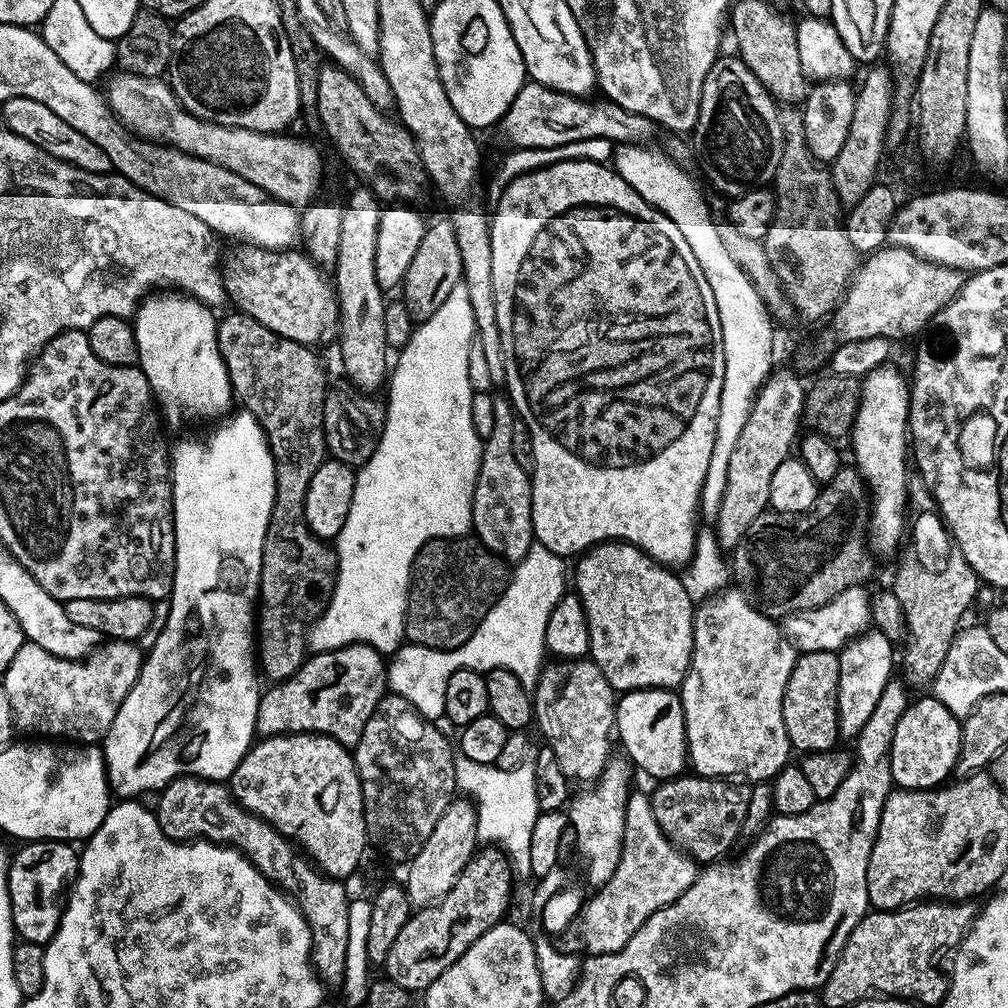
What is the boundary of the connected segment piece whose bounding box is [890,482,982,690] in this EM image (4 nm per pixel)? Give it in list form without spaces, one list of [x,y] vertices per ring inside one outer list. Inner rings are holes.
[[[916,482],[911,485],[910,496],[914,504],[916,500],[921,512],[913,520],[911,517],[906,543],[898,556],[900,565],[896,568],[896,581],[890,584],[890,589],[901,603],[907,628],[907,639],[902,648],[902,679],[909,689],[916,690],[927,684],[929,687],[935,681],[938,670],[942,670],[942,662],[946,662],[946,654],[950,654],[956,633],[961,631],[960,619],[975,602],[976,591],[982,588],[982,581],[966,562],[939,511],[933,510],[932,493],[923,483]]]

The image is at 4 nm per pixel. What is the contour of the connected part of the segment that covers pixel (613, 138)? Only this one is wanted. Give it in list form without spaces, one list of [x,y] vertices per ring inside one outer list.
[[[530,80],[515,95],[512,106],[497,124],[496,130],[513,149],[557,148],[587,138],[606,138],[613,144],[646,146],[653,143],[652,140],[660,134],[659,125],[645,115],[628,112],[609,100],[601,101],[592,104],[589,99],[567,95]]]

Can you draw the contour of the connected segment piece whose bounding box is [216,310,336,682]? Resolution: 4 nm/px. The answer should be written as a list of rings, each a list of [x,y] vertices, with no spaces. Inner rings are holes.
[[[232,310],[225,320],[221,319],[216,325],[216,337],[218,338],[218,350],[222,354],[222,362],[228,371],[228,377],[232,383],[232,395],[238,401],[239,407],[243,411],[251,414],[259,422],[264,431],[265,438],[268,439],[268,449],[274,458],[274,478],[276,479],[276,489],[274,490],[274,506],[270,514],[270,522],[266,526],[266,538],[262,546],[262,570],[260,571],[260,594],[258,597],[258,668],[265,677],[269,676],[269,681],[279,682],[288,680],[296,675],[298,669],[304,665],[306,659],[306,649],[308,648],[308,634],[306,629],[328,609],[328,603],[332,597],[332,591],[336,585],[336,553],[333,545],[327,540],[320,540],[306,522],[306,490],[310,486],[310,478],[314,478],[314,470],[326,458],[324,447],[324,398],[328,394],[329,381],[324,381],[324,368],[320,365],[320,360],[315,356],[313,349],[307,344],[299,344],[290,338],[282,338],[274,334],[274,330],[266,330],[262,322],[250,318],[245,312]]]

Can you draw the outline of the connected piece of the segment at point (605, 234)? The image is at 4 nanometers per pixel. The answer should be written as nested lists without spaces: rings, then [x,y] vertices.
[[[563,160],[563,161],[562,161],[562,162],[558,162],[558,163],[557,163],[557,164],[551,164],[551,165],[550,165],[550,166],[546,166],[546,167],[545,167],[545,168],[536,168],[536,169],[535,169],[535,170],[534,170],[534,171],[533,171],[533,172],[524,172],[524,173],[523,173],[523,175],[521,175],[521,176],[516,176],[516,177],[515,177],[515,179],[513,179],[513,180],[511,180],[511,182],[509,182],[509,183],[508,183],[508,184],[505,184],[505,185],[503,185],[503,188],[502,188],[502,191],[501,191],[501,192],[504,192],[504,193],[502,193],[502,194],[501,194],[501,196],[500,196],[500,201],[498,201],[498,202],[497,202],[497,204],[496,204],[496,213],[495,213],[495,212],[494,212],[494,211],[493,211],[493,212],[492,212],[492,213],[491,213],[491,216],[490,216],[490,227],[491,227],[491,262],[492,262],[492,271],[493,271],[493,273],[494,273],[494,302],[495,302],[495,303],[496,303],[496,309],[497,309],[497,310],[498,310],[498,330],[499,330],[499,331],[500,331],[500,333],[501,333],[501,334],[502,334],[502,350],[503,350],[503,351],[504,351],[504,378],[503,378],[503,383],[504,383],[504,384],[505,384],[505,385],[507,385],[507,384],[508,384],[508,389],[506,389],[506,395],[507,395],[507,397],[508,397],[508,399],[509,399],[509,400],[511,400],[511,401],[512,401],[512,407],[513,407],[513,409],[514,409],[514,411],[515,411],[515,413],[516,413],[516,415],[517,415],[517,417],[519,417],[519,419],[521,419],[521,420],[524,420],[524,421],[525,421],[525,422],[526,422],[526,426],[527,426],[527,427],[528,427],[528,429],[529,429],[529,430],[530,430],[530,438],[531,438],[531,439],[532,439],[532,449],[533,449],[533,450],[534,450],[534,466],[533,466],[533,467],[532,467],[532,468],[531,468],[531,469],[530,469],[530,475],[531,475],[531,478],[532,478],[532,535],[533,535],[533,537],[535,537],[535,539],[536,539],[536,540],[537,540],[537,541],[538,541],[538,543],[540,543],[540,544],[541,544],[541,545],[542,545],[542,546],[544,546],[544,547],[546,547],[546,548],[547,548],[547,549],[548,549],[548,550],[550,550],[550,551],[552,551],[552,552],[553,552],[553,553],[554,553],[554,555],[558,555],[558,556],[560,556],[560,557],[563,557],[563,558],[570,558],[570,556],[572,556],[572,555],[573,555],[573,556],[572,556],[572,557],[575,557],[575,556],[576,556],[576,555],[577,555],[577,554],[580,554],[580,553],[583,553],[583,552],[584,552],[584,551],[585,551],[585,550],[587,550],[587,549],[589,549],[589,548],[591,548],[591,547],[593,547],[593,546],[595,546],[595,545],[598,545],[598,544],[602,544],[602,543],[605,543],[605,542],[627,542],[627,543],[629,543],[629,544],[634,544],[634,545],[636,545],[636,547],[637,547],[637,548],[641,548],[641,550],[643,550],[643,551],[644,551],[644,553],[646,553],[646,555],[647,555],[647,556],[651,556],[651,557],[652,557],[652,559],[653,559],[653,560],[655,560],[655,561],[656,561],[656,563],[657,563],[657,564],[663,564],[663,565],[665,565],[665,566],[667,566],[667,567],[669,567],[669,568],[671,568],[671,569],[673,569],[673,570],[680,570],[680,567],[681,567],[681,569],[683,569],[683,568],[684,568],[684,567],[685,567],[685,566],[688,566],[688,565],[689,565],[689,564],[690,564],[690,563],[691,563],[691,561],[692,561],[692,556],[693,556],[693,552],[694,552],[694,550],[695,550],[695,544],[696,544],[696,536],[697,536],[697,533],[698,533],[698,528],[697,528],[697,526],[696,526],[696,527],[695,527],[695,524],[696,524],[696,520],[697,520],[697,521],[698,521],[698,505],[699,505],[699,503],[700,503],[700,491],[701,491],[701,490],[702,490],[702,482],[703,482],[703,481],[704,481],[704,479],[705,479],[705,478],[706,478],[706,466],[710,466],[710,454],[711,454],[711,453],[712,453],[712,451],[713,451],[713,450],[714,450],[714,438],[715,438],[715,437],[716,437],[716,423],[717,423],[717,422],[718,422],[718,402],[719,402],[719,401],[720,401],[720,399],[721,399],[721,398],[722,398],[722,378],[723,378],[723,377],[724,377],[724,355],[723,355],[723,354],[722,354],[722,326],[721,326],[721,325],[720,325],[720,319],[719,319],[719,318],[718,318],[718,306],[714,306],[714,293],[712,293],[712,292],[711,292],[711,291],[710,291],[710,282],[706,282],[706,274],[702,274],[702,266],[698,266],[698,258],[694,258],[694,250],[690,250],[690,246],[689,246],[689,244],[687,244],[687,243],[686,243],[686,238],[682,238],[682,234],[681,234],[681,232],[679,232],[679,231],[678,231],[678,226],[674,226],[674,222],[670,222],[670,218],[666,218],[666,214],[662,214],[662,213],[661,213],[661,212],[659,212],[659,211],[658,211],[658,209],[657,209],[657,208],[655,208],[655,207],[654,207],[654,206],[650,206],[650,205],[649,205],[649,204],[647,204],[647,203],[646,203],[646,202],[645,202],[645,201],[644,201],[644,200],[643,200],[643,199],[642,199],[642,197],[640,197],[640,195],[639,195],[639,194],[637,194],[637,192],[635,192],[635,190],[633,190],[633,188],[631,188],[631,186],[630,186],[630,185],[628,185],[628,184],[627,184],[627,183],[626,183],[626,181],[625,181],[625,180],[624,180],[624,179],[622,179],[622,178],[621,178],[621,177],[620,177],[620,176],[619,176],[619,174],[617,174],[617,172],[616,172],[616,169],[615,169],[615,167],[612,167],[612,166],[609,166],[609,165],[608,165],[608,164],[607,164],[607,163],[604,163],[604,162],[601,162],[601,161],[598,161],[598,160]]]

